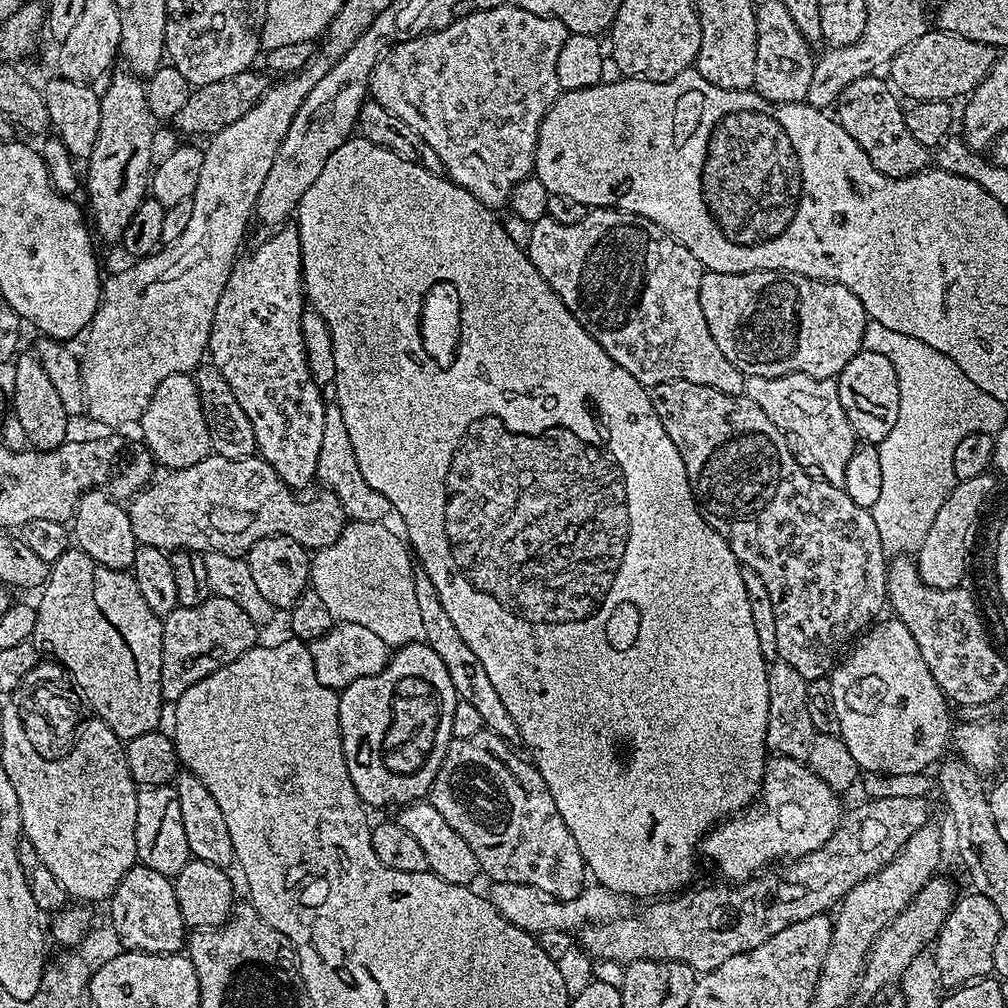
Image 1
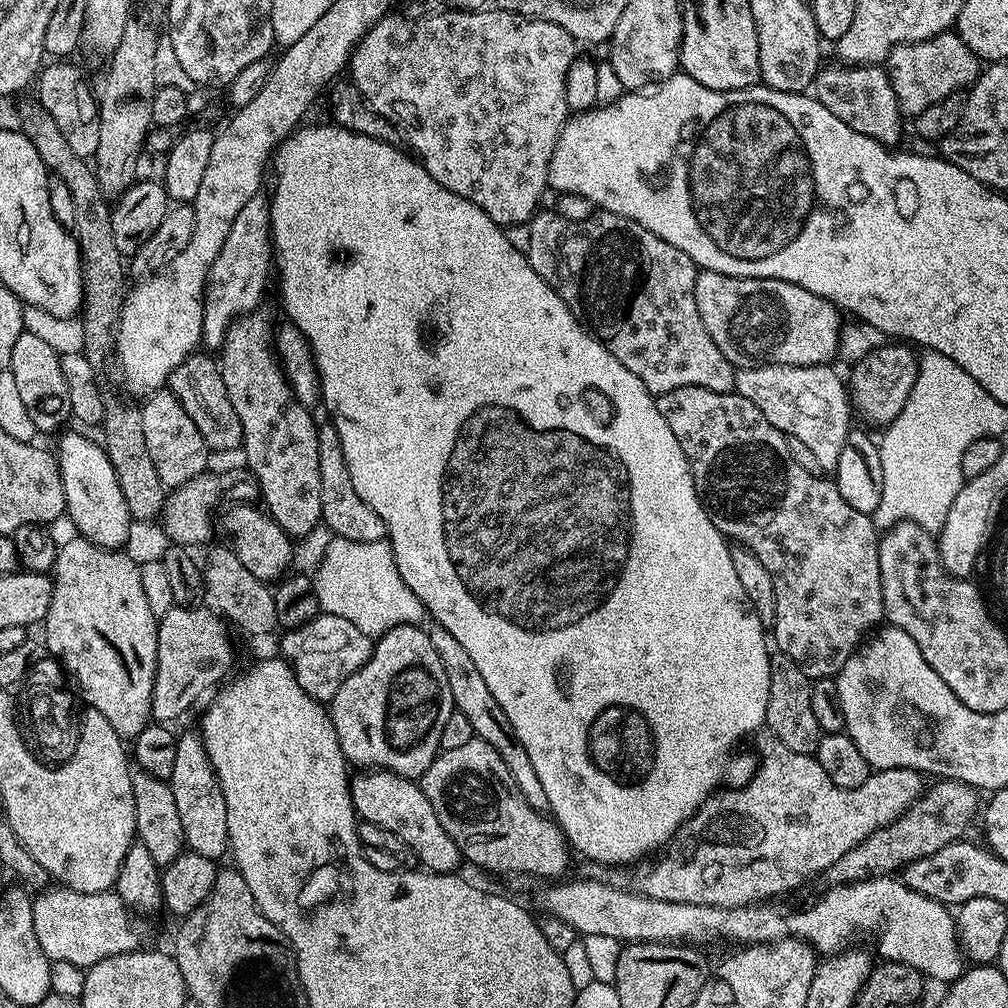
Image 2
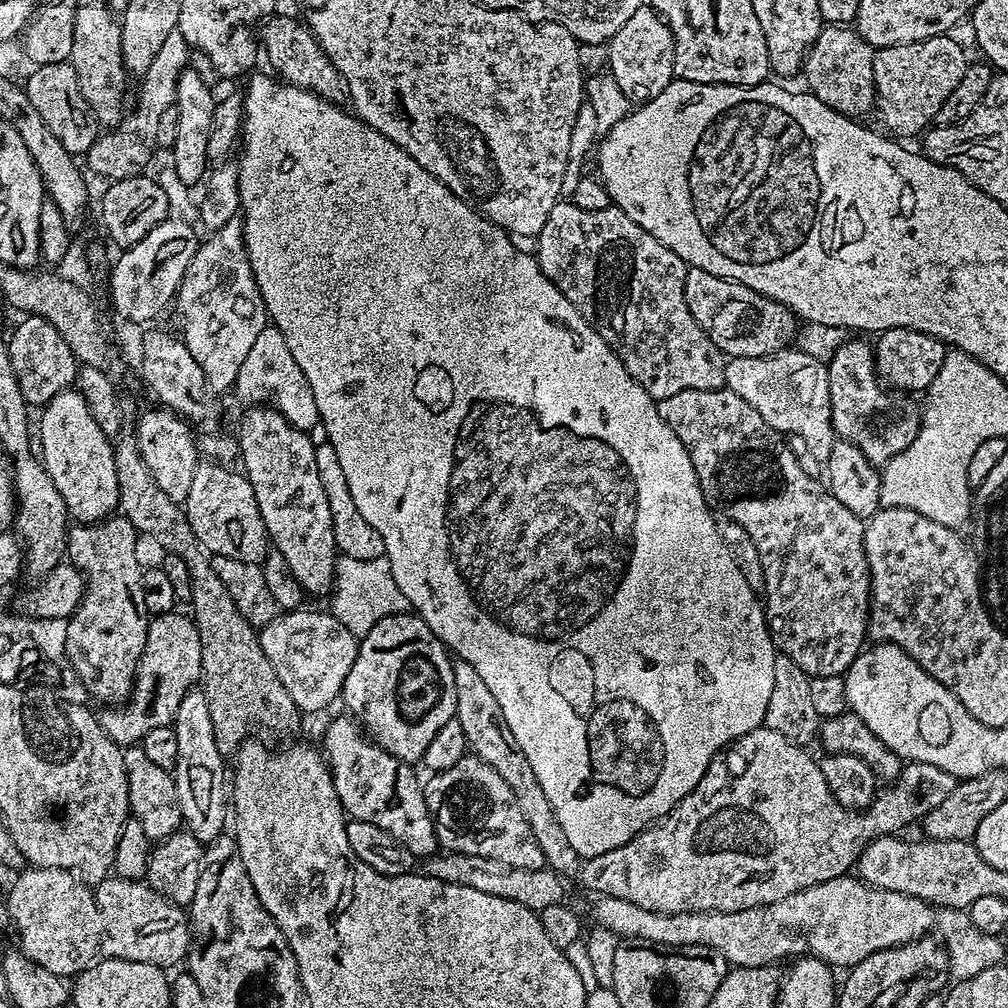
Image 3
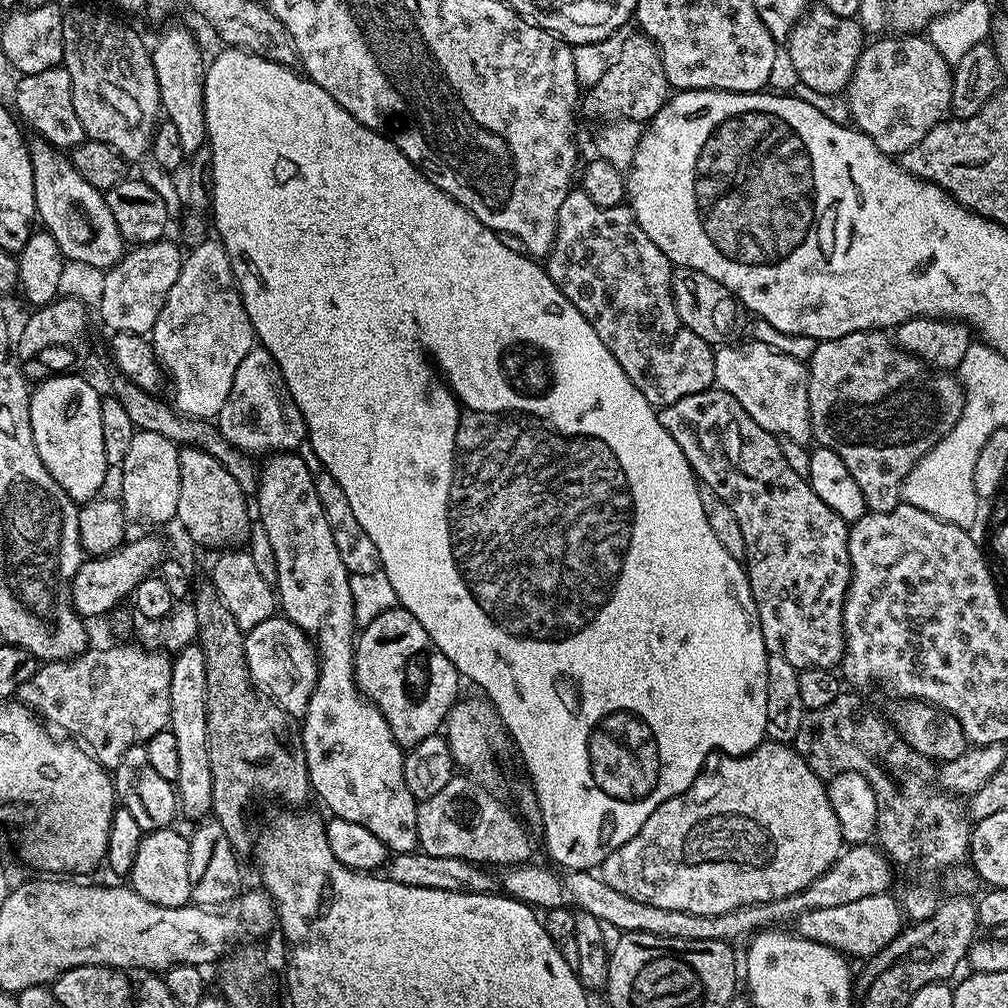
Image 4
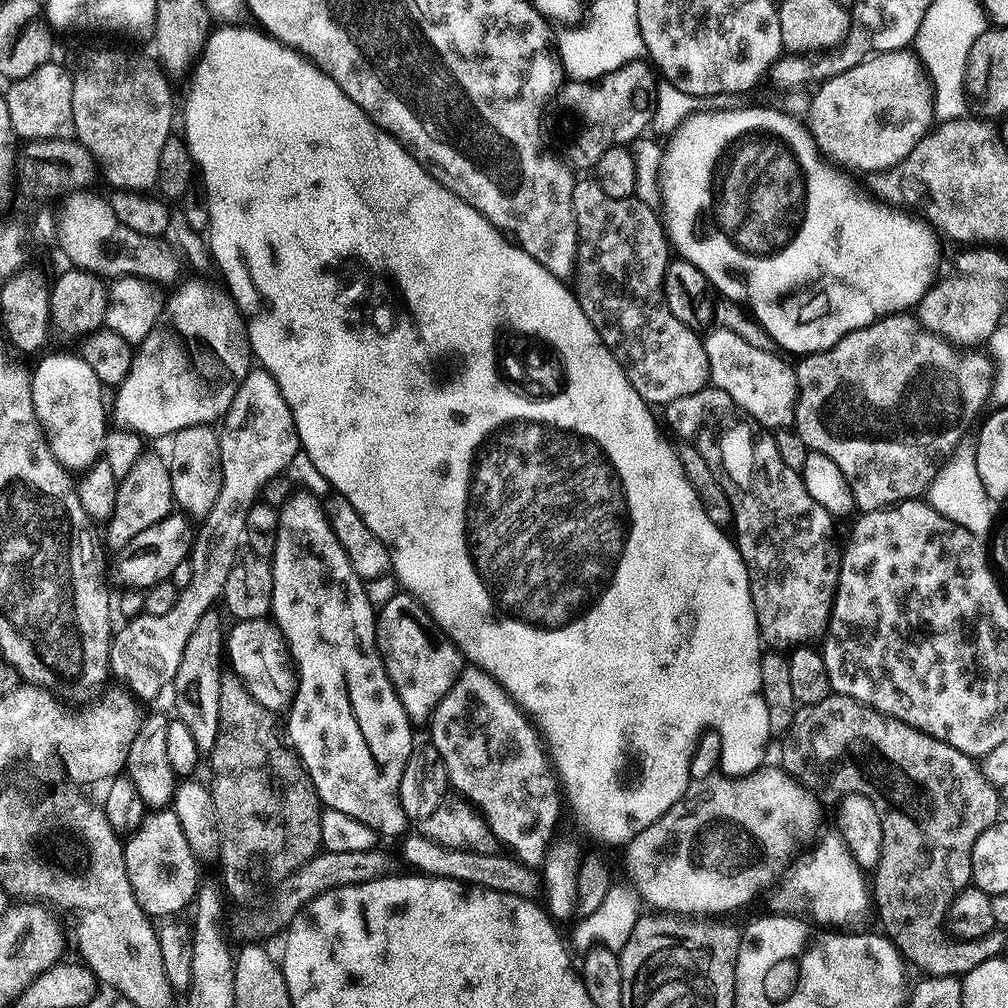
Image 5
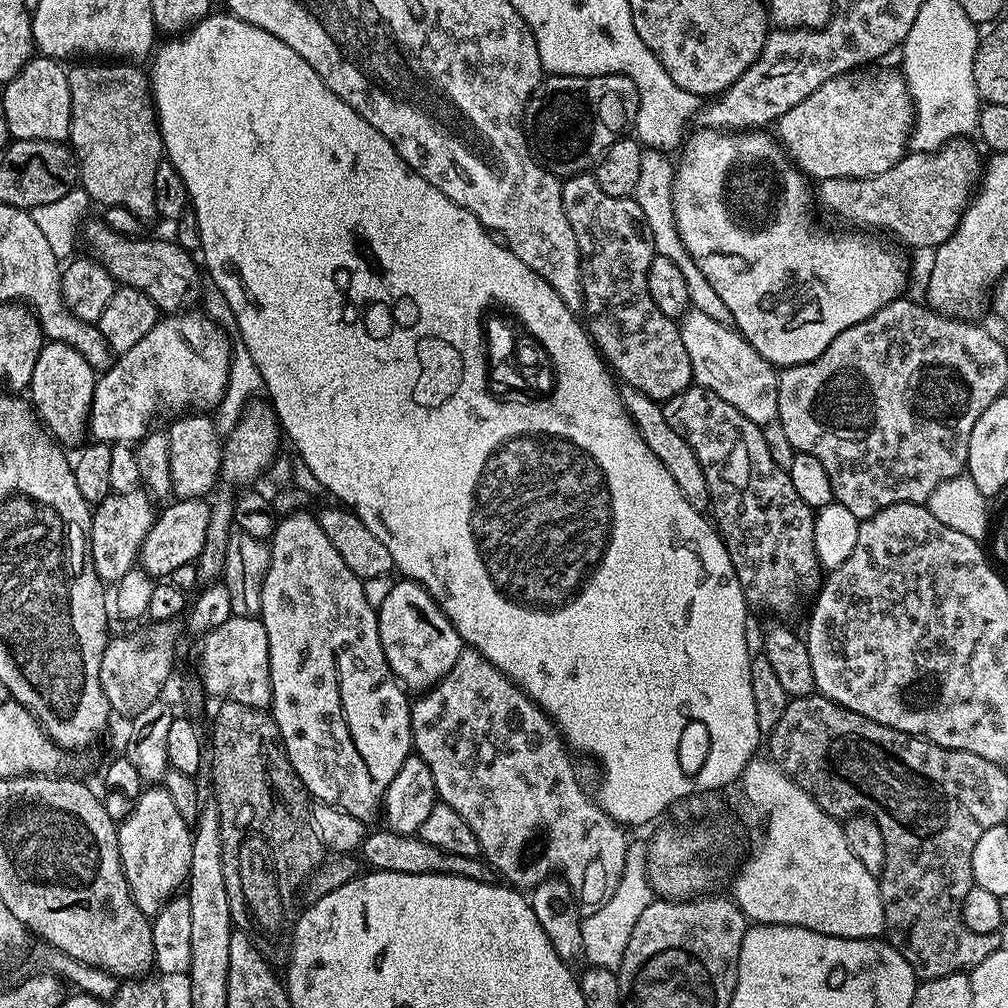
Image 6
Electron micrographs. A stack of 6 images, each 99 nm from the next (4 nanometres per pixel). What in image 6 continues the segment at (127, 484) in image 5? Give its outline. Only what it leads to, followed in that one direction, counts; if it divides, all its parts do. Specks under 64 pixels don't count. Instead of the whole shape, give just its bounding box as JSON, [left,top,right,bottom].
[88,491,154,582]

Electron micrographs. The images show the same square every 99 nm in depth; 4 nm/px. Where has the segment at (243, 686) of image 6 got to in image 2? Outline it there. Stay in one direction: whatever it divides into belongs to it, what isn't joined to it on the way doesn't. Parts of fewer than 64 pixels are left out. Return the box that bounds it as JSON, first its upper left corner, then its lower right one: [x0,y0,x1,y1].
[279,614,373,702]

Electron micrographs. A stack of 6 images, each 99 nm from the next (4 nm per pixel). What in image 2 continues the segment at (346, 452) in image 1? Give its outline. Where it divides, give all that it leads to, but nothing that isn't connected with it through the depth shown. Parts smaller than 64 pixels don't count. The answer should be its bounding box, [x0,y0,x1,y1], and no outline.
[318,422,388,542]

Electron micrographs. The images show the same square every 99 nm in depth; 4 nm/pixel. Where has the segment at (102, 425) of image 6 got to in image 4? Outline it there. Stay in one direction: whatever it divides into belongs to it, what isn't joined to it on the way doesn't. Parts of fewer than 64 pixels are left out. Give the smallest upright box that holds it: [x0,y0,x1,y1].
[150,239,254,417]

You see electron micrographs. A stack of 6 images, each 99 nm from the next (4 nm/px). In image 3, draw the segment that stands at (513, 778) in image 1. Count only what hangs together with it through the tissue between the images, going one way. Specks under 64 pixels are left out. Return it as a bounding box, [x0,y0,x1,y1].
[423,754,545,870]

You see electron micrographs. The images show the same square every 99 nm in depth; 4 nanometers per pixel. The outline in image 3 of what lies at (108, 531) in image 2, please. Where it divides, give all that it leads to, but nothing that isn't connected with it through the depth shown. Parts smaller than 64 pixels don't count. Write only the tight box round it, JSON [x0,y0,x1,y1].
[40,390,119,524]

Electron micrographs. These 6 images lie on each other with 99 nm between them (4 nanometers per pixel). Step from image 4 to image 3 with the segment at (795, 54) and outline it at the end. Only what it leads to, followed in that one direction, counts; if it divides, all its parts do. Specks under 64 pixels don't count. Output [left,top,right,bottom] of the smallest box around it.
[803,26,876,118]

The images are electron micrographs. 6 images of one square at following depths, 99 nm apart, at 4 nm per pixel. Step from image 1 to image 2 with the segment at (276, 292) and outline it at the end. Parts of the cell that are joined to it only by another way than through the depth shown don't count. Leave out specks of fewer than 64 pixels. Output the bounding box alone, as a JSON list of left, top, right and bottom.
[218,310,322,538]

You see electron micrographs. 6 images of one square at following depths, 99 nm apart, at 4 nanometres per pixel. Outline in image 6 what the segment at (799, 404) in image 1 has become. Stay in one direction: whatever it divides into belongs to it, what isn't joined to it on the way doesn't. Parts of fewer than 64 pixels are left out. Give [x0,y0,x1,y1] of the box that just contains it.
[679,310,780,426]

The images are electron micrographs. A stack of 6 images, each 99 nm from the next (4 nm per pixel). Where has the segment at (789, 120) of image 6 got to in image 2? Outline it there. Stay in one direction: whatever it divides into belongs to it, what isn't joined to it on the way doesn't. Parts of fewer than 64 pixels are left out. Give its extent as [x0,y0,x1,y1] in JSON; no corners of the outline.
[886,30,982,118]

